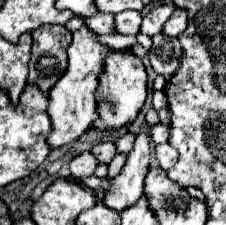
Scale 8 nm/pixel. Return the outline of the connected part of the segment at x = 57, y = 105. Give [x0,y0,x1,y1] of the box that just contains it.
[47,27,111,149]

